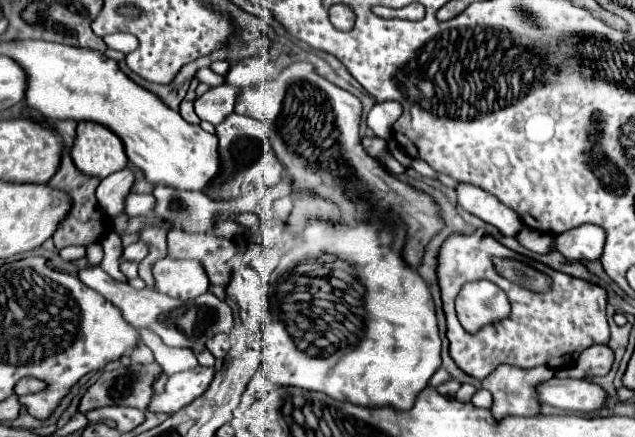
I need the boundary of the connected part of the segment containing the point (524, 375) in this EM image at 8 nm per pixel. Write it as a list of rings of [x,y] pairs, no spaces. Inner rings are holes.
[[[499,365],[495,373],[483,379],[483,387],[493,395],[493,415],[497,419],[505,415],[531,417],[539,413],[539,401],[535,401],[535,381],[547,381],[555,373],[549,367],[523,369],[515,365]]]

